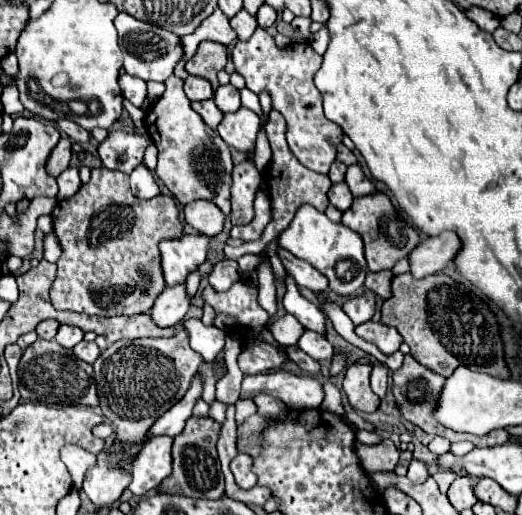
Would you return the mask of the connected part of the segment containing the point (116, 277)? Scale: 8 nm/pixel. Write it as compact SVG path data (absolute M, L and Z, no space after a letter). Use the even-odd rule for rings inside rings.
M99 167L91 171L91 181L81 185L81 189L55 205L53 209L53 233L63 249L57 261L57 279L51 287L51 303L55 309L67 309L87 315L139 315L153 307L157 295L165 289L165 279L161 271L159 243L163 239L179 239L183 235L183 225L179 221L179 209L173 197L159 195L151 201L137 199L129 187L129 175Z

